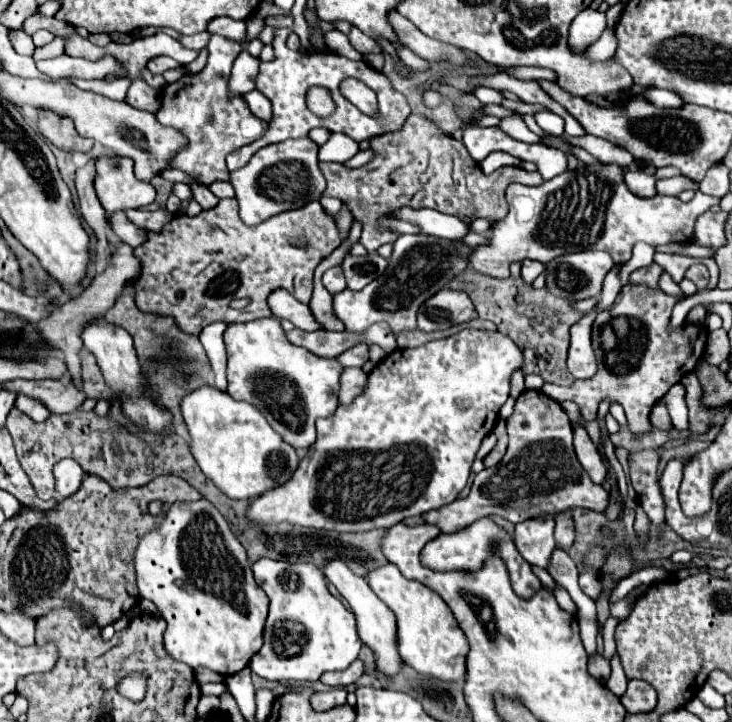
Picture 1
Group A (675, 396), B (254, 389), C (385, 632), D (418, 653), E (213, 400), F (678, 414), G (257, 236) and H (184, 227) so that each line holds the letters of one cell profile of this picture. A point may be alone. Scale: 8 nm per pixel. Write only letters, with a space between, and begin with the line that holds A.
A F
B
C
D
E
G H

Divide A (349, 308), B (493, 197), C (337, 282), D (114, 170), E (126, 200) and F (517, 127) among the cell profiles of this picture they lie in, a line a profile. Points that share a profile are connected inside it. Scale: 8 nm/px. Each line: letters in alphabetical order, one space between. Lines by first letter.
A
B
C
D E
F

